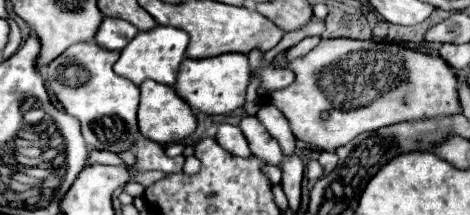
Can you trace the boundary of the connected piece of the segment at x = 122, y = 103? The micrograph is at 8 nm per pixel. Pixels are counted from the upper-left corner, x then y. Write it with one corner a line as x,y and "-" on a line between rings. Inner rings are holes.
80,42
80,44
72,44
54,62
50,62
48,76
46,76
48,88
56,96
56,100
64,106
64,112
80,120
82,134
84,134
84,140
88,142
88,146
98,148
98,150
110,150
110,152
130,150
134,146
134,140
140,138
140,132
136,126
140,90
138,90
138,86
134,86
134,82
128,82
128,78
114,74
112,64
116,60
118,60
118,52
110,52
94,42

